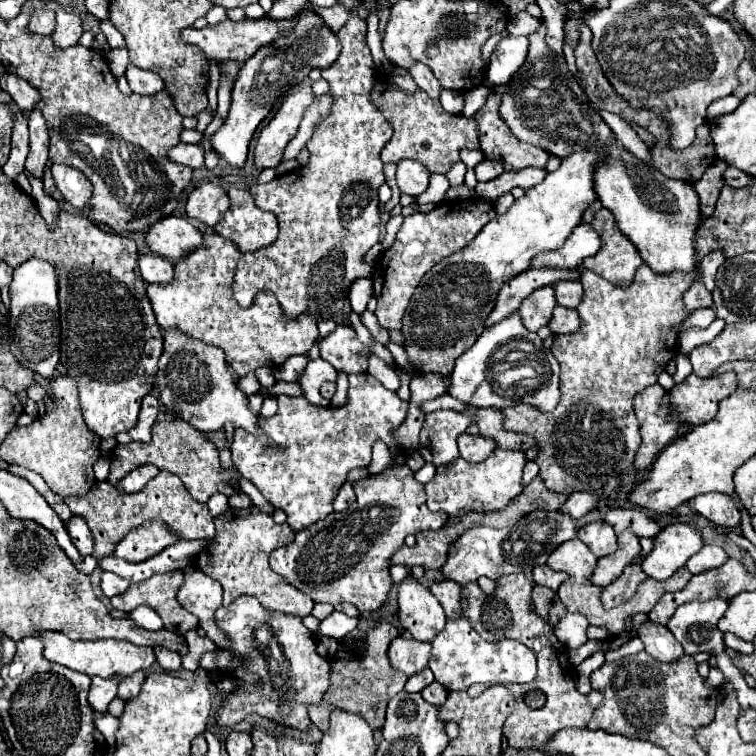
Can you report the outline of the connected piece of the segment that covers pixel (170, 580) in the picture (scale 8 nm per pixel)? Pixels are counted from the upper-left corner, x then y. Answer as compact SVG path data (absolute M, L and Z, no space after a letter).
M181 571L159 573L133 583L125 593L111 597L111 605L119 611L133 611L139 605L149 605L163 619L165 629L185 635L187 631L199 627L199 619L177 603L175 591L179 589L179 583L183 583Z

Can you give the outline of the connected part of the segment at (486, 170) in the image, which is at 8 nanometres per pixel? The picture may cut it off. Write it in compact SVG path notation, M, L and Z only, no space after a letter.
M481 161L477 167L475 167L475 175L477 175L477 181L491 181L495 179L497 175L501 175L505 169L503 169L503 163L499 161Z

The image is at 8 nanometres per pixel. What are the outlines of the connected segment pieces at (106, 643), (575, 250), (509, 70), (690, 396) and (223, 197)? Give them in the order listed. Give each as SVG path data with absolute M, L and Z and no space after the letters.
M39 631L35 637L43 643L43 657L45 659L59 663L59 665L65 665L69 669L75 669L79 673L85 673L89 677L95 677L95 675L107 677L113 673L121 673L127 677L139 669L147 669L155 661L153 647L137 647L129 641L115 641L115 639L73 641L59 631Z
M581 223L579 227L575 227L575 231L569 235L569 239L565 241L565 245L561 249L535 255L531 261L531 267L575 271L581 267L583 259L595 255L599 251L599 247L601 247L599 233L589 223Z
M505 37L493 51L489 71L487 71L487 85L507 85L513 75L523 67L527 59L529 39L527 37Z
M733 371L707 379L691 373L683 383L669 391L669 397L671 407L681 423L701 425L715 417L719 401L735 393L735 389L737 377Z
M205 183L189 193L187 215L203 221L205 225L217 225L219 219L229 211L227 191L217 183Z

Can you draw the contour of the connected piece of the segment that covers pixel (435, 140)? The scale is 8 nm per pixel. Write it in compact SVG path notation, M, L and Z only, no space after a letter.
M375 79L373 91L371 91L371 99L377 105L377 109L385 115L385 119L395 127L395 135L393 139L387 143L387 149L381 151L381 161L383 163L397 163L401 159L419 159L423 165L429 167L429 171L433 173L447 173L453 163L459 161L459 151L461 149L479 149L479 133L477 133L477 123L473 117L465 117L463 113L459 113L457 117L453 113L447 113L439 99L431 99L423 89L417 89L415 93L407 93L403 89L399 89L397 85L383 81L383 79Z

